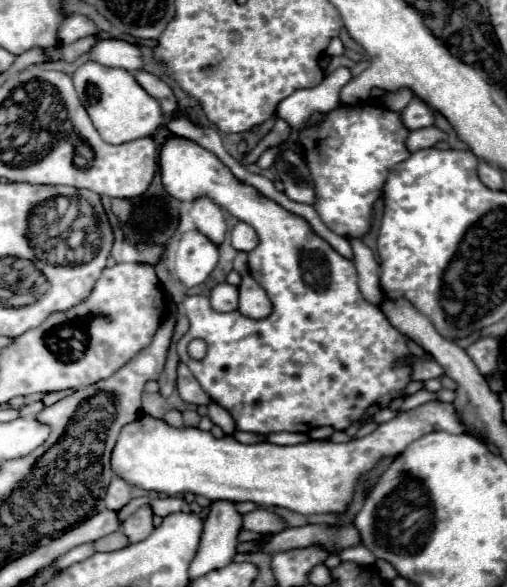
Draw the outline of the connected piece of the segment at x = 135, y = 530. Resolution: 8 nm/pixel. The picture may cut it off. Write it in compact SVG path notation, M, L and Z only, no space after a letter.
M142 505L138 511L134 511L122 525L122 533L130 539L130 543L138 543L142 539L146 539L154 525L152 525L152 507L150 505Z

